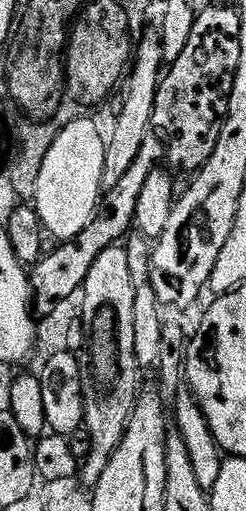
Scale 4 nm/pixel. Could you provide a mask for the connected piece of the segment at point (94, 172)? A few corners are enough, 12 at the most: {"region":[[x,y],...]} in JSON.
{"region":[[74,119],[47,150],[35,210],[57,241],[96,214],[106,140]]}

